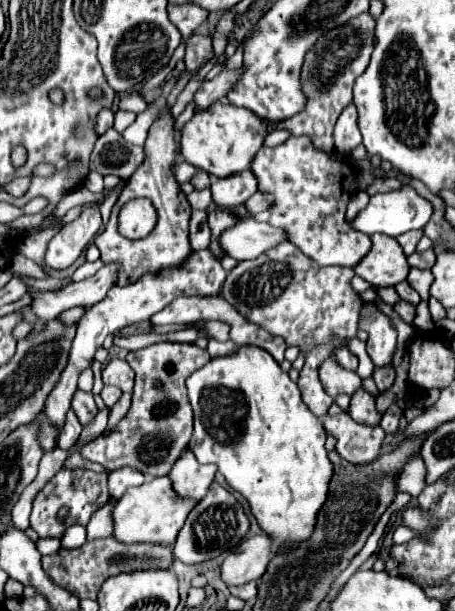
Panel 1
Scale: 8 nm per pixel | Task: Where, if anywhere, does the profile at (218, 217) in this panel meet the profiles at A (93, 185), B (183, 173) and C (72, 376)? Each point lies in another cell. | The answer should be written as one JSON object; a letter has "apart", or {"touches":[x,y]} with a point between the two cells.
{"A":"apart","B":"apart","C":{"touches":[213,252]}}

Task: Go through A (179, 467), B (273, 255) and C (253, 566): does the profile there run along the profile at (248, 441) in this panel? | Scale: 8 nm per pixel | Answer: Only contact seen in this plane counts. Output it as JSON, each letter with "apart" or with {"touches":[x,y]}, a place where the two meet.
{"A":{"touches":[199,461]},"B":{"touches":[305,402]},"C":{"touches":[271,540]}}

